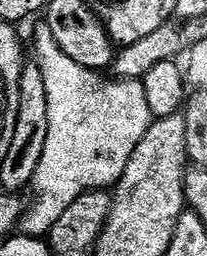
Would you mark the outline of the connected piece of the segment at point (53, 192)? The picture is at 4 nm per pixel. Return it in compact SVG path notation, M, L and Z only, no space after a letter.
M39 24L35 30L33 60L41 68L41 76L45 76L45 96L49 96L49 136L45 136L41 164L37 164L35 173L35 203L26 207L21 230L26 237L42 239L50 235L53 224L57 224L57 219L73 200L77 200L77 196L90 190L107 190L121 180L129 156L133 156L133 148L141 144L141 136L149 132L153 119L142 81L125 78L106 82L102 73L77 64L77 60L69 60L69 56L57 48L57 40L53 40L53 32L49 32L45 24Z

